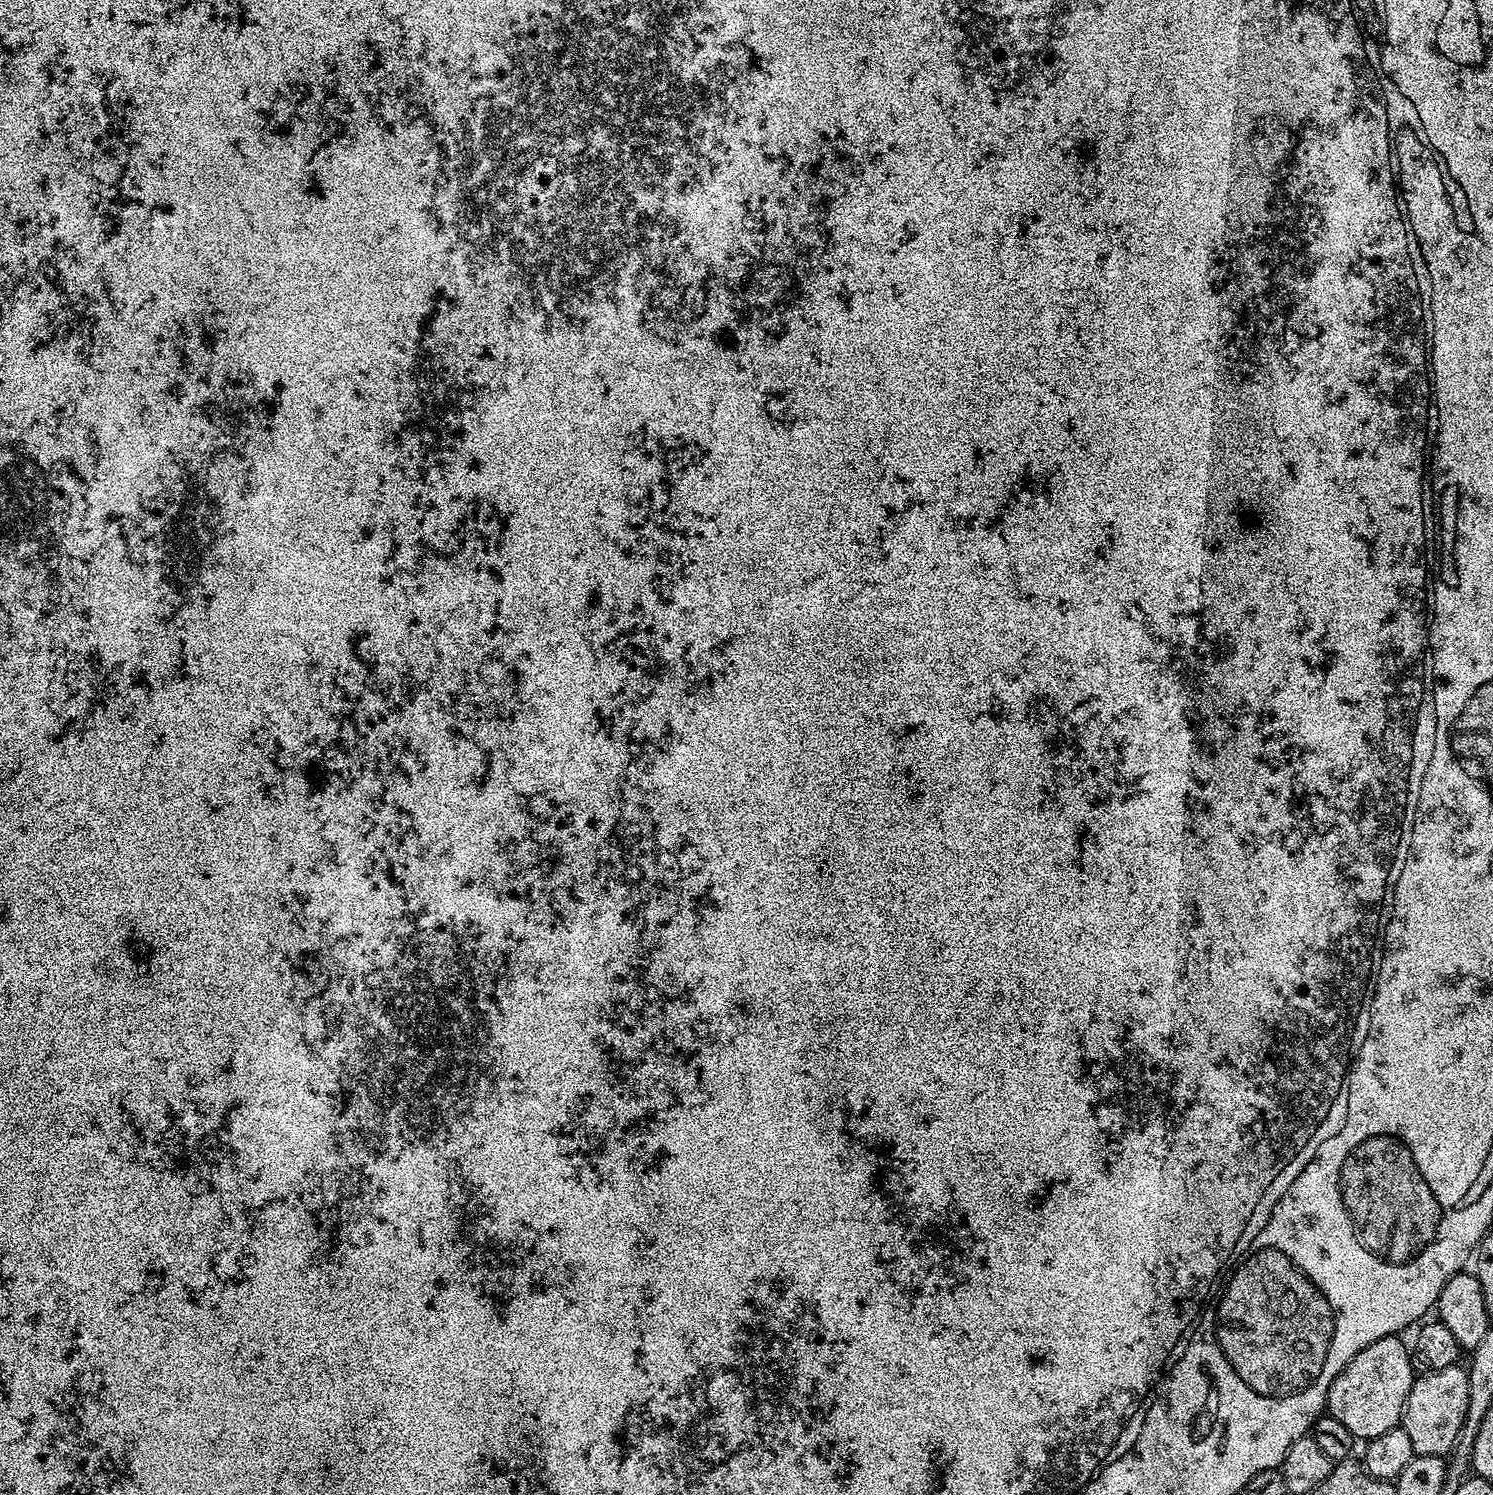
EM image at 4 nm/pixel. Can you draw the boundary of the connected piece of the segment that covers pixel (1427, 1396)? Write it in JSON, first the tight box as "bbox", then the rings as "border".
{"bbox":[1402,1363,1470,1457],"border":[[[1454,1363],[1445,1369],[1425,1371],[1417,1375],[1412,1381],[1412,1389],[1406,1398],[1402,1417],[1402,1426],[1410,1438],[1413,1453],[1418,1456],[1447,1457],[1456,1447],[1456,1439],[1462,1430],[1469,1402],[1470,1382],[1467,1367]]]}

